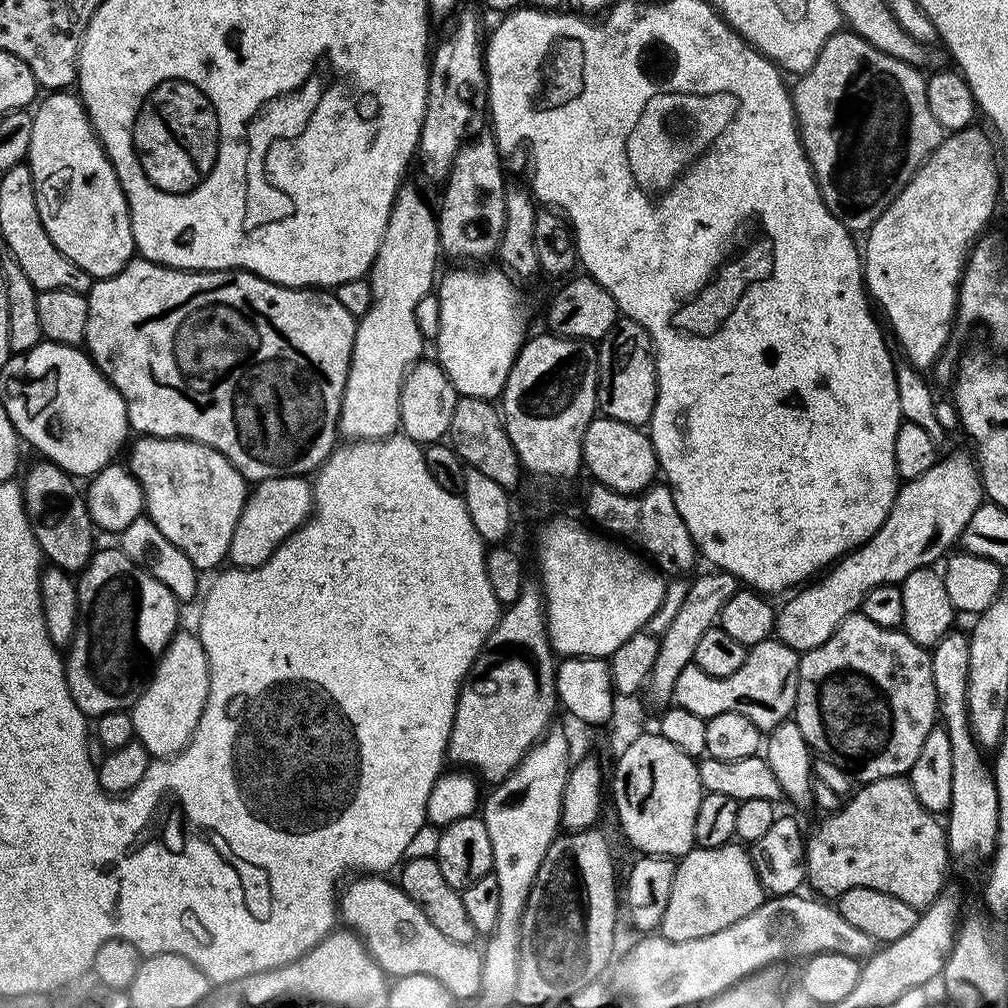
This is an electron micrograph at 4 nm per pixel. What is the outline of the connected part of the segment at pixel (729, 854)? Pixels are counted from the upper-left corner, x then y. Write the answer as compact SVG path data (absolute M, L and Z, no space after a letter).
M736 842L717 848L693 847L692 851L679 857L674 886L670 886L670 902L666 902L666 912L662 914L658 932L674 942L706 938L706 934L726 930L726 926L738 922L738 918L754 914L765 899L765 890L758 882L747 847Z

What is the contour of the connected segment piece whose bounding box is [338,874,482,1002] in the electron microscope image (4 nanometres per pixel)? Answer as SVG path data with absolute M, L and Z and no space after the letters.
M360 874L355 877L356 880L348 888L348 893L341 895L338 900L338 916L341 921L345 920L347 927L355 932L365 946L368 947L368 953L375 958L378 966L389 977L399 978L409 976L410 974L426 974L442 986L457 1001L468 1000L475 1001L480 994L480 984L482 983L482 956L479 951L475 952L472 944L463 944L462 942L450 942L439 930L418 910L416 903L400 888L399 883L392 884L380 874Z

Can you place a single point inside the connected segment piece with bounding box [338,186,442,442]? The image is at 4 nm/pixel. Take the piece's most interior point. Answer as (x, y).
(388, 341)

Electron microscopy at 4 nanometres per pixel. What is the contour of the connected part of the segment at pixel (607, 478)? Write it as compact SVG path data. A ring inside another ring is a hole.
M603 414L597 415L590 426L586 426L582 438L582 464L586 472L588 468L595 483L622 494L634 494L651 488L658 476L656 451L647 431L643 427L618 422Z

